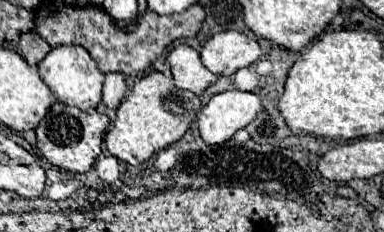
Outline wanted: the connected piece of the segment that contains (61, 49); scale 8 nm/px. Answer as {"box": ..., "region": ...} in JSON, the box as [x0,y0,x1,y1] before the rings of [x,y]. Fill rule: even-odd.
{"box":[39,46,103,110],"region":[[[57,46],[53,48],[39,64],[39,74],[43,82],[51,88],[51,92],[57,96],[59,102],[67,106],[77,106],[79,110],[97,108],[101,102],[101,90],[103,90],[103,74],[97,68],[97,62],[89,56],[89,52],[83,46]]]}

